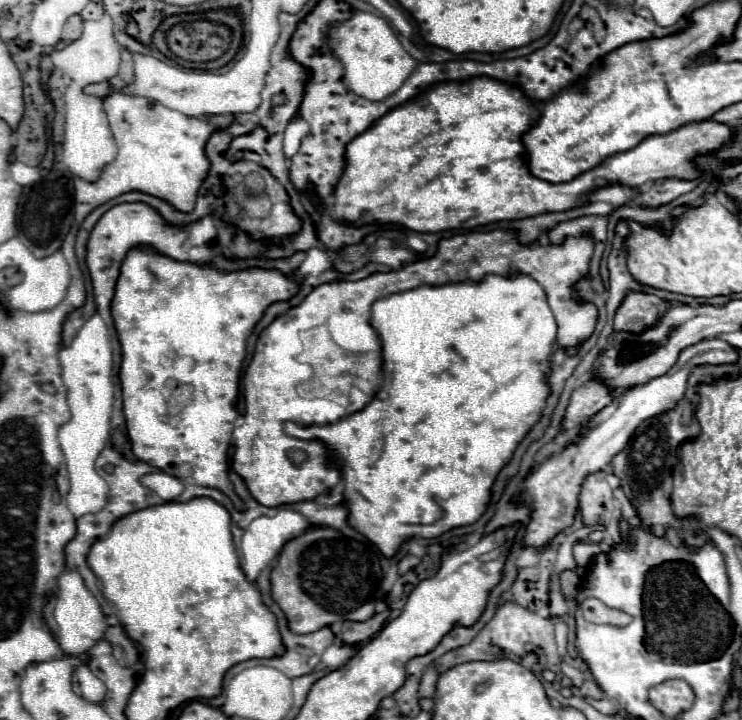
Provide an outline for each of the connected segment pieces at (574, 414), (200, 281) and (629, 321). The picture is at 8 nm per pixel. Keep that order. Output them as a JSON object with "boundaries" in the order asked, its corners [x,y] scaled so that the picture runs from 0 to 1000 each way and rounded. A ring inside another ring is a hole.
{"boundaries":[[[[794,524],[783,538],[778,538],[770,549],[770,560],[764,565],[759,596],[772,596],[783,582],[796,582],[813,565],[818,565],[826,554],[826,543],[810,532],[805,524]]],[[[185,340],[174,349],[163,368],[150,435],[166,485],[166,504],[160,513],[166,574],[179,629],[187,640],[239,665],[252,665],[252,671],[295,679],[314,696],[319,710],[330,707],[330,699],[319,690],[314,671],[309,668],[306,640],[314,585],[319,582],[317,554],[330,479],[344,449],[354,440],[354,432],[371,418],[395,413],[400,404],[403,390],[398,382],[373,374],[341,371],[301,379],[284,368],[236,363],[198,340]]],[[[848,407],[829,438],[829,460],[845,460],[864,465],[867,460],[885,451],[885,446],[899,435],[899,424],[872,407]]]]}

